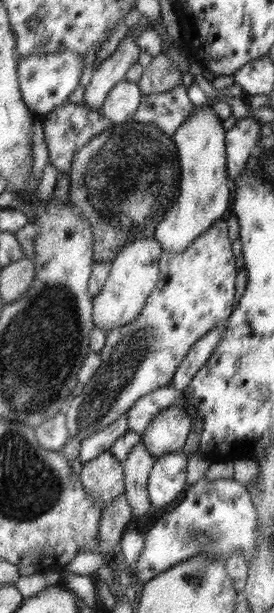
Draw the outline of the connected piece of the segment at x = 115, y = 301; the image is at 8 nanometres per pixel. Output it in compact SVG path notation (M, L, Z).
M151 232L124 244L122 250L111 261L111 270L106 284L94 297L94 323L96 327L108 333L116 328L134 322L142 314L151 292L160 280L159 259L163 248Z

